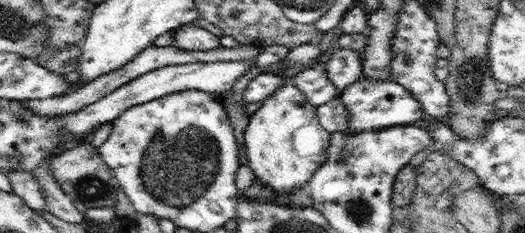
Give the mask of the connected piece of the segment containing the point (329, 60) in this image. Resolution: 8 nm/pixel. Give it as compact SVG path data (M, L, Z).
M335 47L325 57L324 63L327 75L338 92L363 76L361 56L351 48Z

